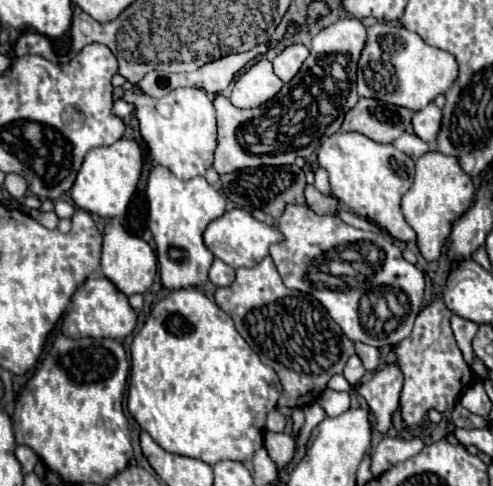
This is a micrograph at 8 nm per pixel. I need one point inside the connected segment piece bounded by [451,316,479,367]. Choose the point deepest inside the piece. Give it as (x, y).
(464, 330)

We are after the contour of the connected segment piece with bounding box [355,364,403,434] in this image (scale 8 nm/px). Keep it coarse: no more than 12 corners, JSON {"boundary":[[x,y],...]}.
{"boundary":[[397,364],[377,370],[355,389],[367,400],[381,434],[399,406],[403,372]]}

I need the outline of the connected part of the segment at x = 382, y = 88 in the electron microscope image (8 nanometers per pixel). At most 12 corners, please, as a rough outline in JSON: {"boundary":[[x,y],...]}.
{"boundary":[[401,24],[367,28],[357,92],[421,110],[457,78]]}

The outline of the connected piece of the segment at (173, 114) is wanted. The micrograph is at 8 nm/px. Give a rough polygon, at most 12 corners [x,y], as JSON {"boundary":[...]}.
{"boundary":[[201,88],[125,90],[149,158],[189,180],[213,164]]}

